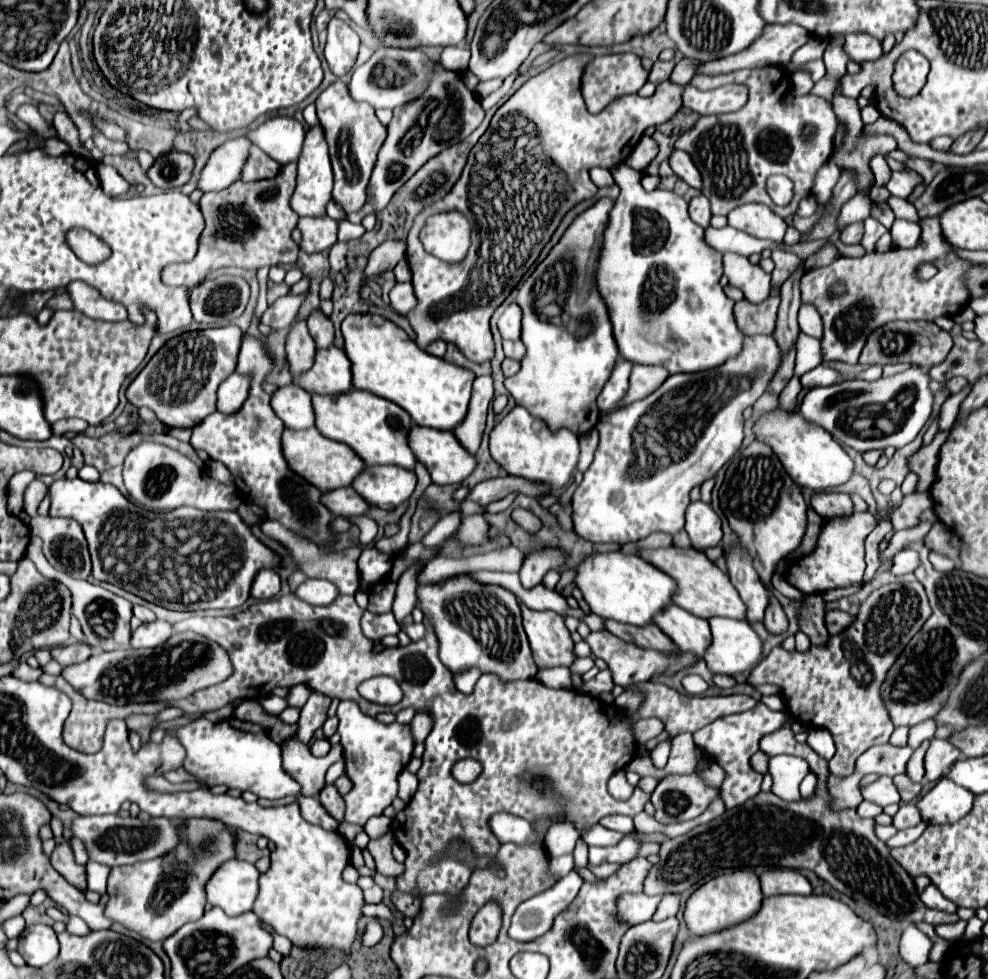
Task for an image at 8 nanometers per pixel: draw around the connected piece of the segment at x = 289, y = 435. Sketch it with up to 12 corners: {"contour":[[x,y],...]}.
{"contour":[[285,428],[289,468],[323,492],[349,486],[363,460],[317,428]]}

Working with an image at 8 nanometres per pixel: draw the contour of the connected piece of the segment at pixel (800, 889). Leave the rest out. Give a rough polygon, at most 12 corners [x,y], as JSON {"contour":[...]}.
{"contour":[[797,870],[759,876],[763,896],[811,894]]}

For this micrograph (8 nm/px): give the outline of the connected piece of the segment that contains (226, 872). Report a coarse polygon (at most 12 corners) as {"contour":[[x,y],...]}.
{"contour":[[227,860],[205,886],[227,916],[253,908],[259,872]]}

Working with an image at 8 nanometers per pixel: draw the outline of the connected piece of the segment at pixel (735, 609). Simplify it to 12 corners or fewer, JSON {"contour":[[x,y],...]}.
{"contour":[[637,552],[679,586],[673,604],[699,618],[745,618],[745,604],[705,554]]}

